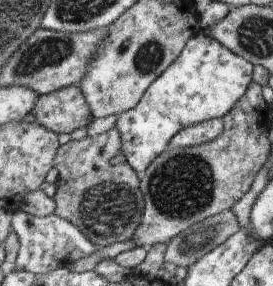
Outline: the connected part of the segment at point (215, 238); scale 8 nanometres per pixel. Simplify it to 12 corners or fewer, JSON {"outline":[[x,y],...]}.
{"outline":[[230,210],[166,245],[166,265],[189,267],[240,227]]}

